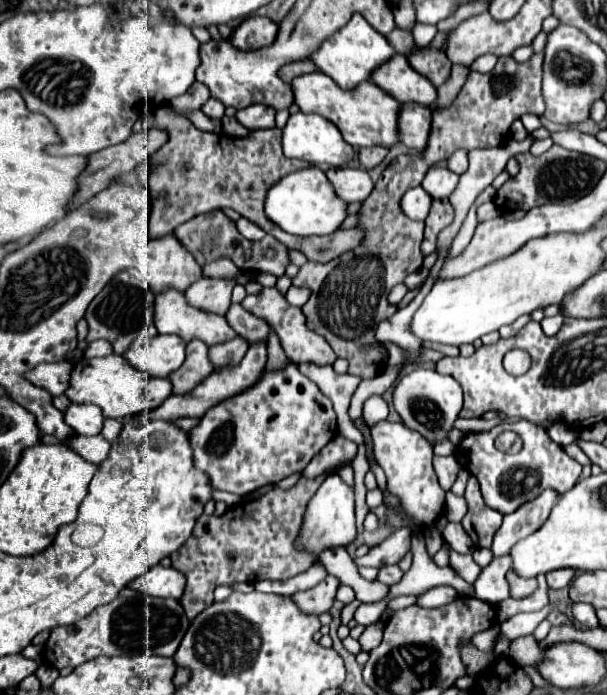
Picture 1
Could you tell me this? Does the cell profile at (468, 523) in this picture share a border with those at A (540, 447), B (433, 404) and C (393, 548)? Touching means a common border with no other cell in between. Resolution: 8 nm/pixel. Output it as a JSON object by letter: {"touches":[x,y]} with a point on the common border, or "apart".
{"A":{"touches":[483,497]},"B":"apart","C":"apart"}

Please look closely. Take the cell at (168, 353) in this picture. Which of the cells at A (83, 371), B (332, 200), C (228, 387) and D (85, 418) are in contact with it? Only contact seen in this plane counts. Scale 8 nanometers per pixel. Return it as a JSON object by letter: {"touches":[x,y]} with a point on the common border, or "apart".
{"A":{"touches":[141,370]},"B":"apart","C":"apart","D":"apart"}

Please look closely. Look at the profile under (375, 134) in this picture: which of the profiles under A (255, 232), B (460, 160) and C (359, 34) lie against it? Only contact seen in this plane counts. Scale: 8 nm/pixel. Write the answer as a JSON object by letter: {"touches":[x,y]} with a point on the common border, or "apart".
{"A":"apart","B":"apart","C":{"touches":[337,83]}}

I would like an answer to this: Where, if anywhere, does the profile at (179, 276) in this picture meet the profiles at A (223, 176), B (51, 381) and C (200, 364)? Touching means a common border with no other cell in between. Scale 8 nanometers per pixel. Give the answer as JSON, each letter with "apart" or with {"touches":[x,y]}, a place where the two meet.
{"A":{"touches":[163,236]},"B":"apart","C":"apart"}

